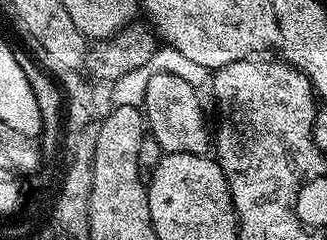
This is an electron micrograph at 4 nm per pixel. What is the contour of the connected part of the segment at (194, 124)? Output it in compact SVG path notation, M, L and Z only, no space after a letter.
M154 73L148 79L148 91L144 91L141 108L148 126L149 136L160 143L163 154L201 153L209 154L212 149L212 129L206 126L206 113L202 110L199 90L192 83L184 83L177 75Z

